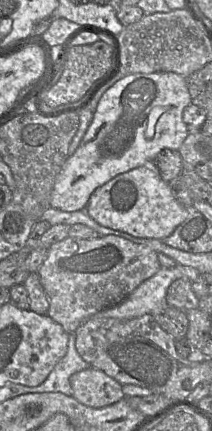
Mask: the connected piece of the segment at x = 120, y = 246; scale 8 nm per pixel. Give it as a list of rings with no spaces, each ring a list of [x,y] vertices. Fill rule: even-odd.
[[[106,235],[95,239],[67,237],[53,244],[37,272],[50,304],[47,315],[59,323],[67,333],[75,333],[89,317],[121,303],[142,282],[155,275],[161,269],[157,254],[146,245],[137,244],[116,235]]]

